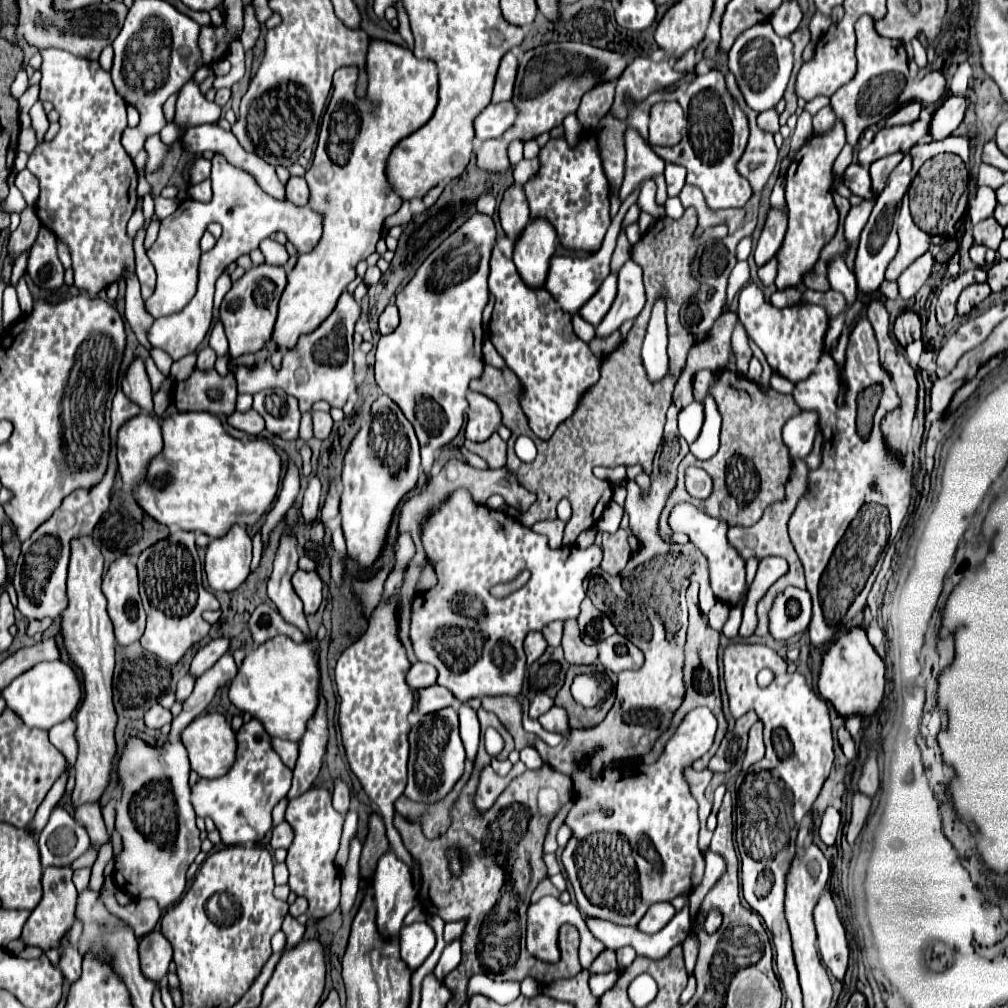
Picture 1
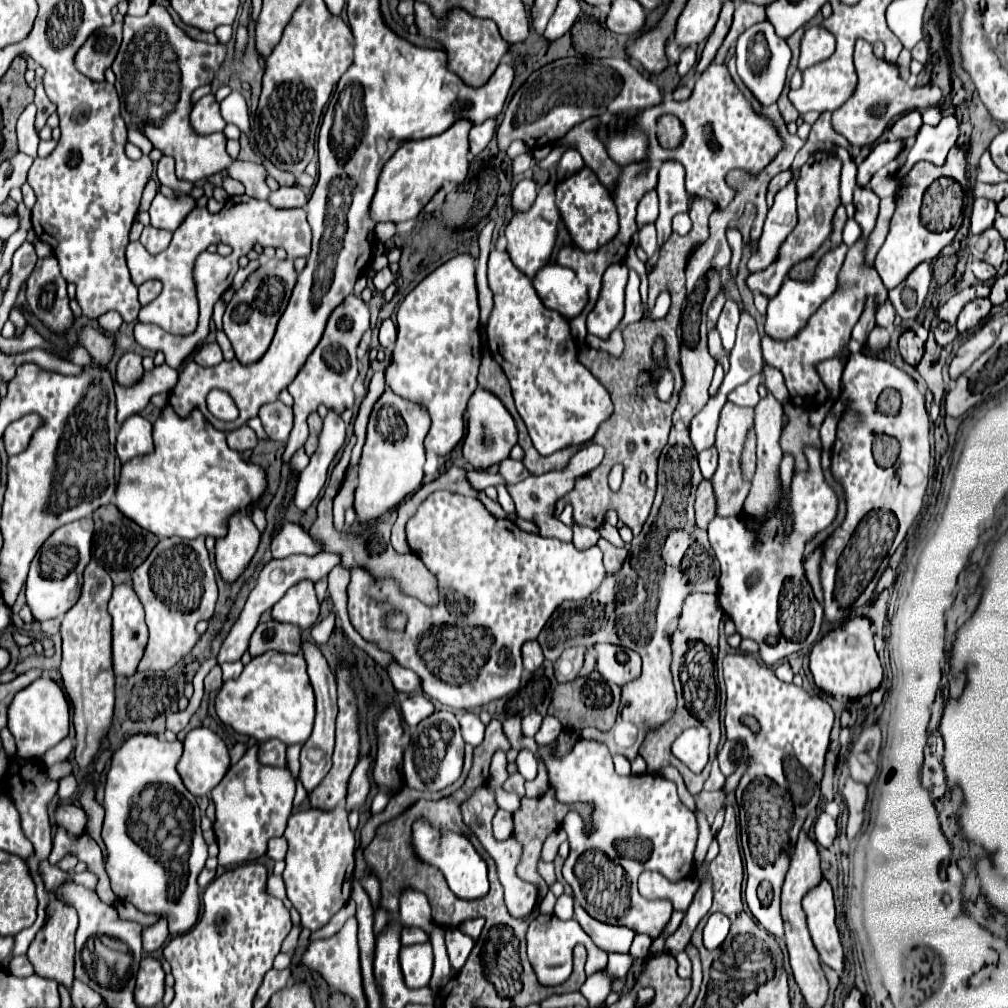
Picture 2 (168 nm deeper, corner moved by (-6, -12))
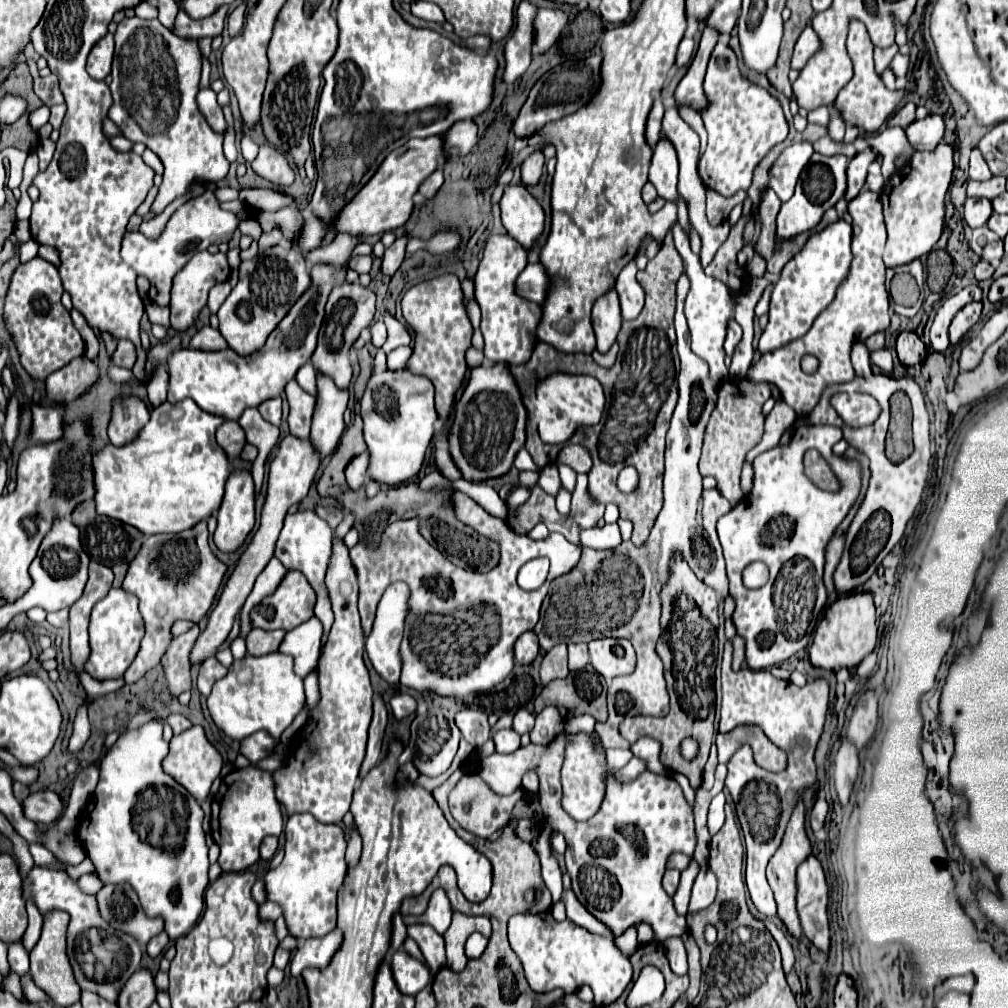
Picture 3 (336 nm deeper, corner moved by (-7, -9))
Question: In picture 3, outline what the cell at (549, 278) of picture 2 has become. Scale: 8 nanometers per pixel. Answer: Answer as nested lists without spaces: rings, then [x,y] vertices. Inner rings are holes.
[[[536,262],[536,264],[528,264],[524,268],[524,272],[518,276],[516,288],[518,288],[518,294],[524,296],[526,300],[544,304],[546,296],[548,296],[550,282],[552,282],[552,278],[548,276],[546,268],[540,262]]]

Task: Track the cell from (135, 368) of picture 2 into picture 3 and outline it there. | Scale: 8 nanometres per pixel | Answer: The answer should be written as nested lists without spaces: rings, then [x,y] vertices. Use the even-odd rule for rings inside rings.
[[[118,340],[118,348],[114,352],[114,364],[132,370],[136,364],[136,346],[130,340]]]

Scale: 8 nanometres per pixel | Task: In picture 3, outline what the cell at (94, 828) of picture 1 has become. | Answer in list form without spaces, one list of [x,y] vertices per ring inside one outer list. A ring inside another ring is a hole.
[[[50,790],[30,794],[22,802],[22,806],[24,806],[24,816],[36,824],[54,824],[54,822],[58,822],[60,814],[64,810],[60,796]]]

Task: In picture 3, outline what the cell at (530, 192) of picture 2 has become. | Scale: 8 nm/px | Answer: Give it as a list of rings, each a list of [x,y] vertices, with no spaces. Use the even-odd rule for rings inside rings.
[[[534,152],[530,154],[524,162],[522,162],[522,186],[536,186],[540,182],[542,176],[542,168],[544,168],[544,156],[542,152]]]

